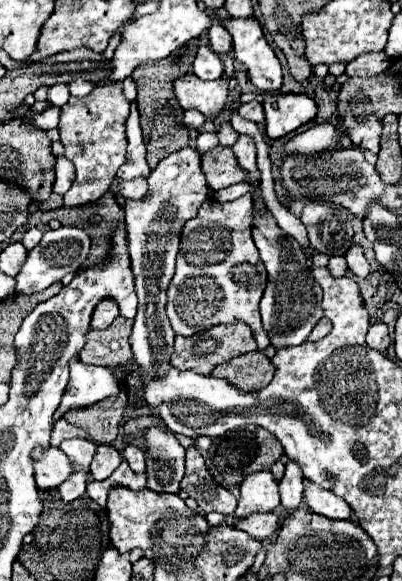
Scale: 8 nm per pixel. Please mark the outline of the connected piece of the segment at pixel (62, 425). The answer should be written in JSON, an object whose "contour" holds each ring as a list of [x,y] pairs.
{"contour":[[[62,418],[62,420],[58,420],[58,422],[54,424],[50,444],[60,446],[60,442],[62,442],[62,440],[66,440],[66,438],[86,438],[86,432],[84,432],[82,428],[76,428],[76,426],[68,424],[68,422]]]}

